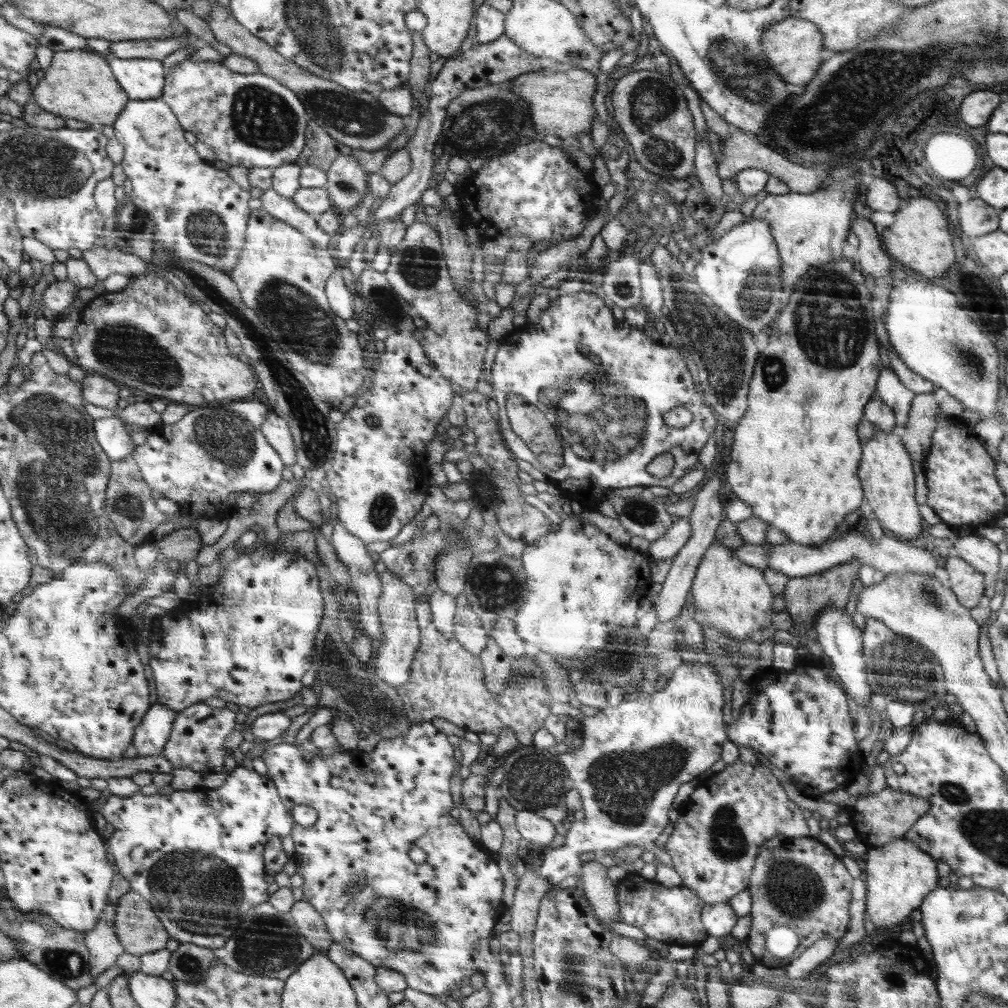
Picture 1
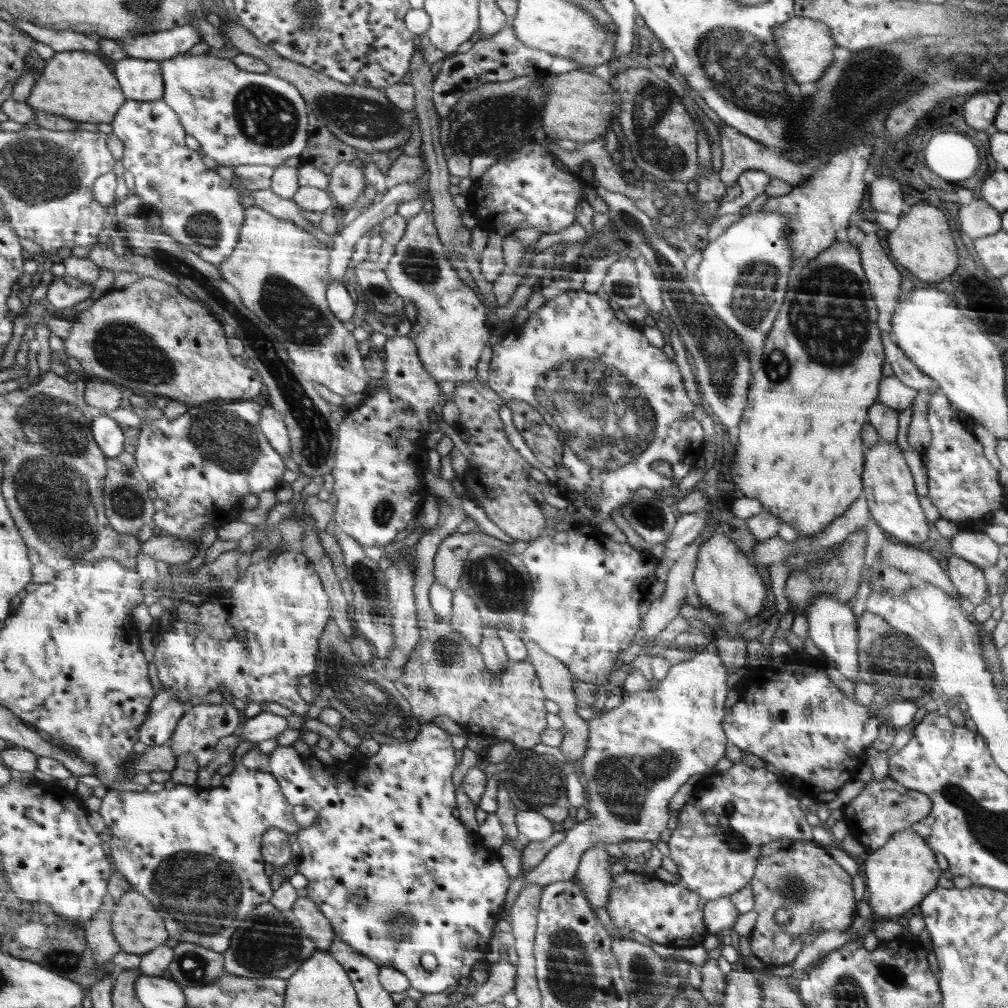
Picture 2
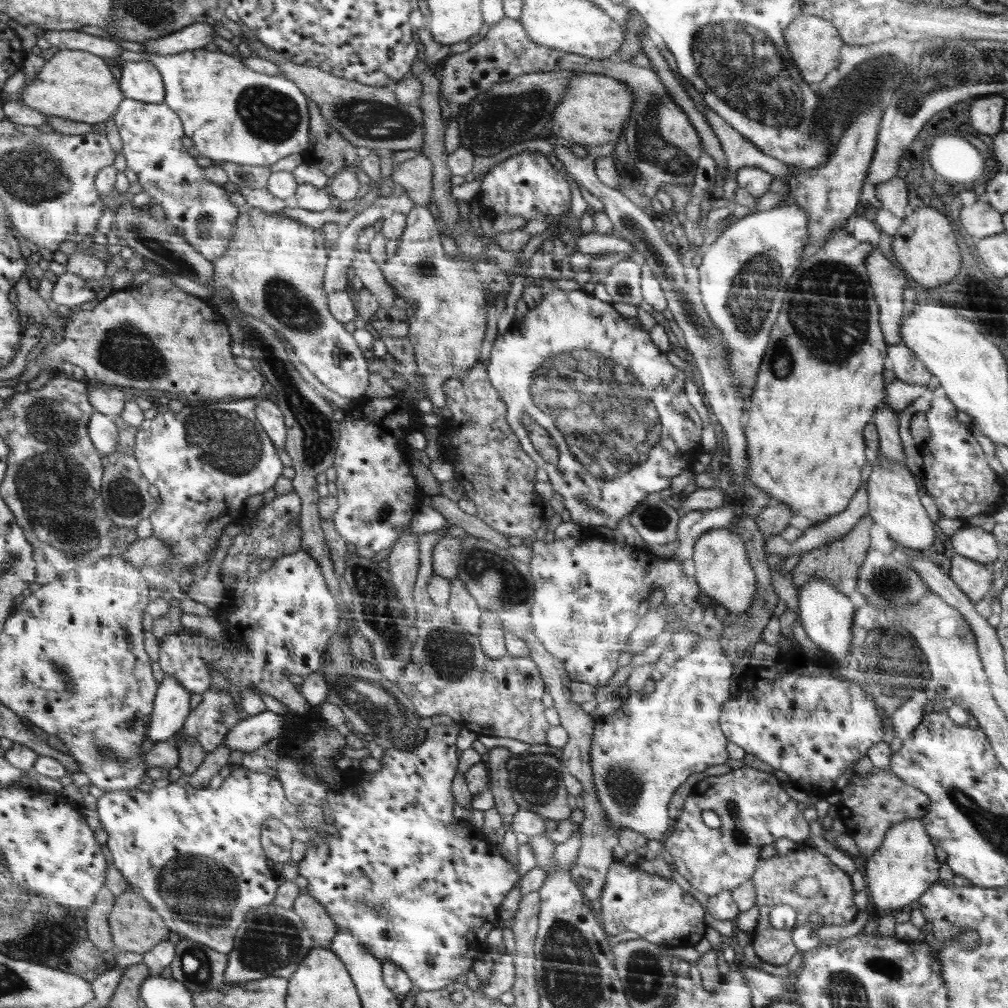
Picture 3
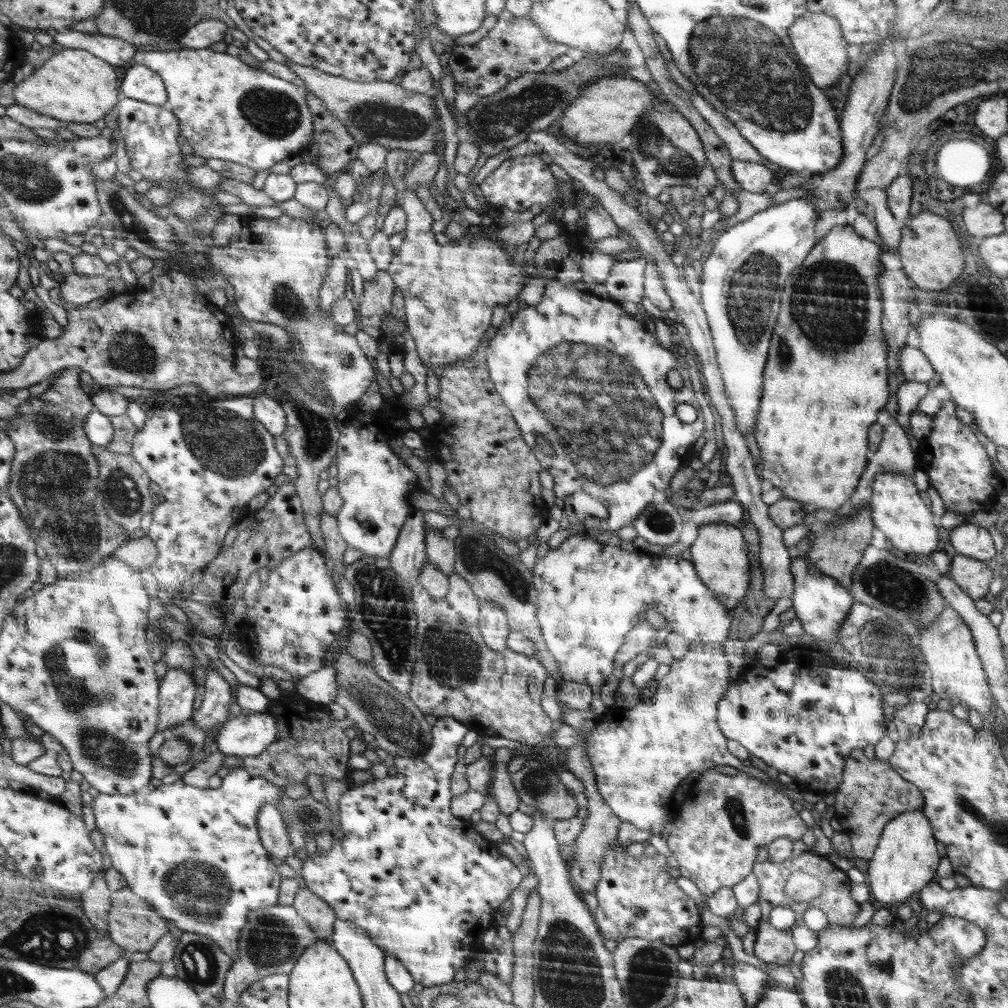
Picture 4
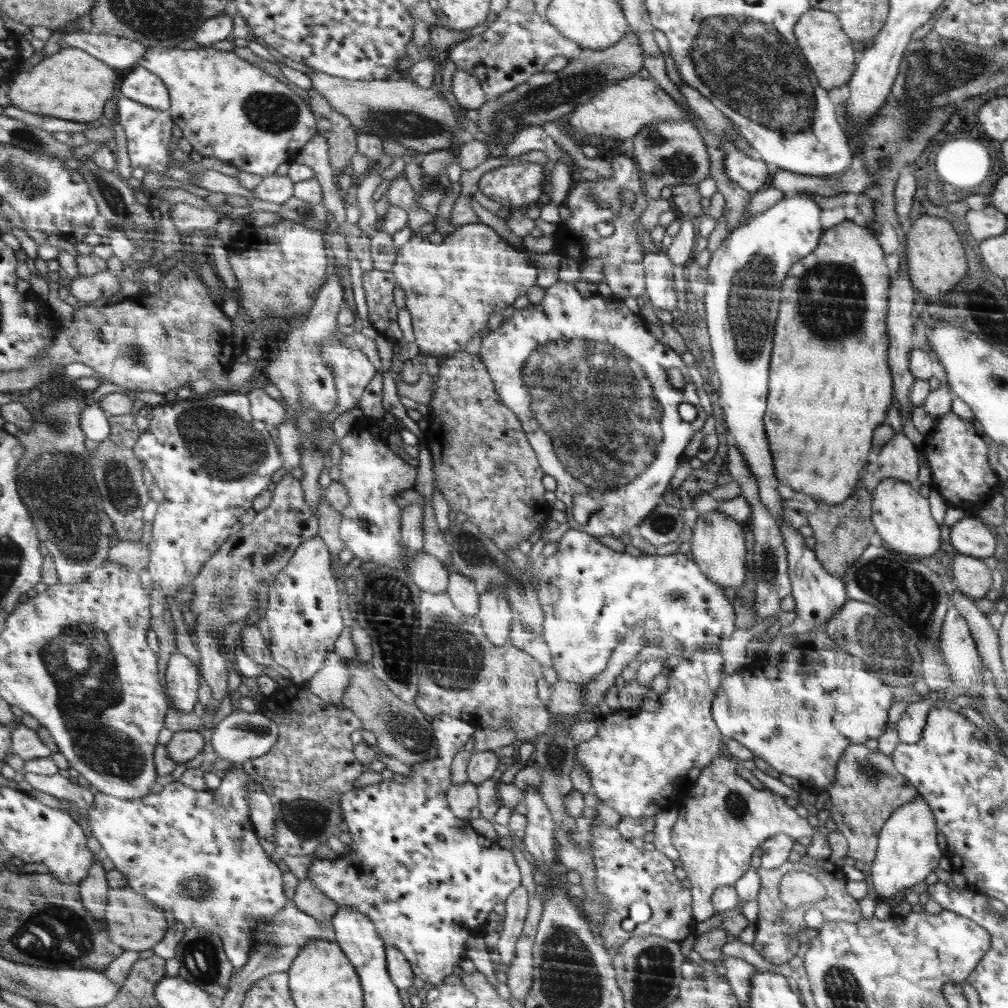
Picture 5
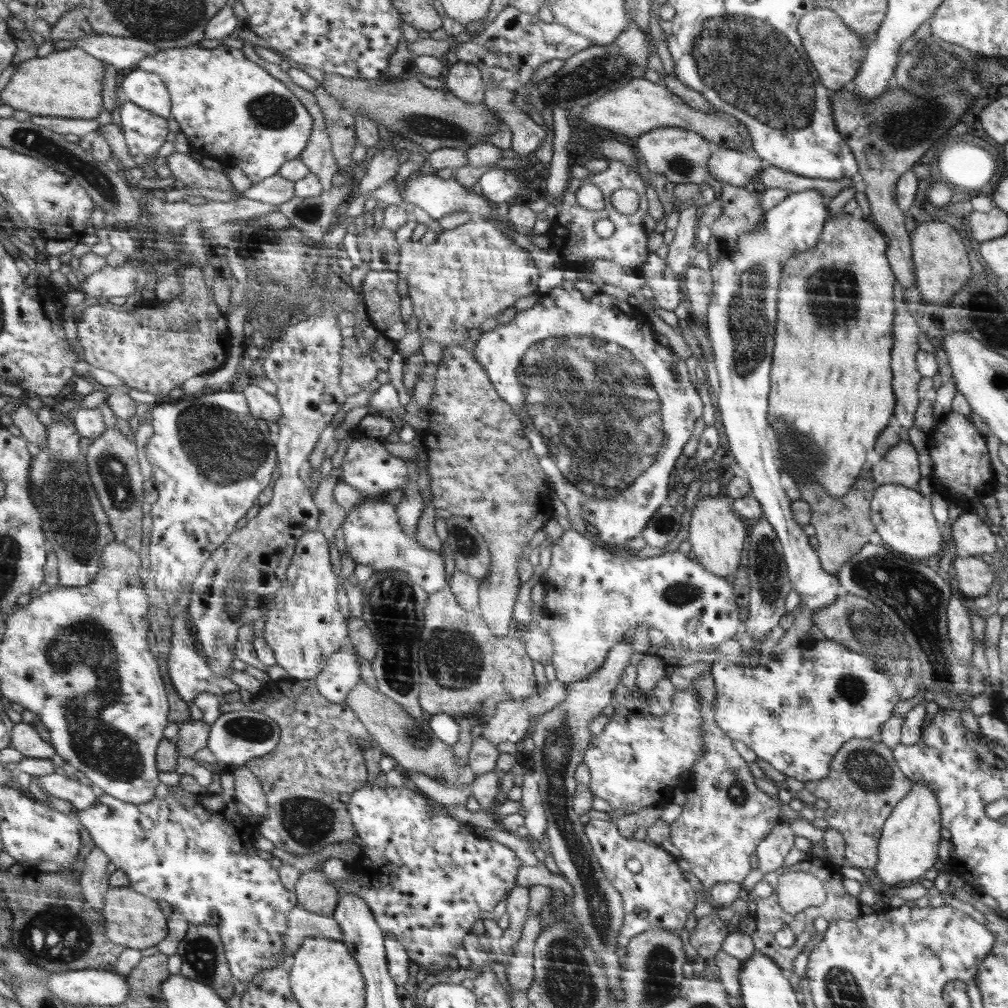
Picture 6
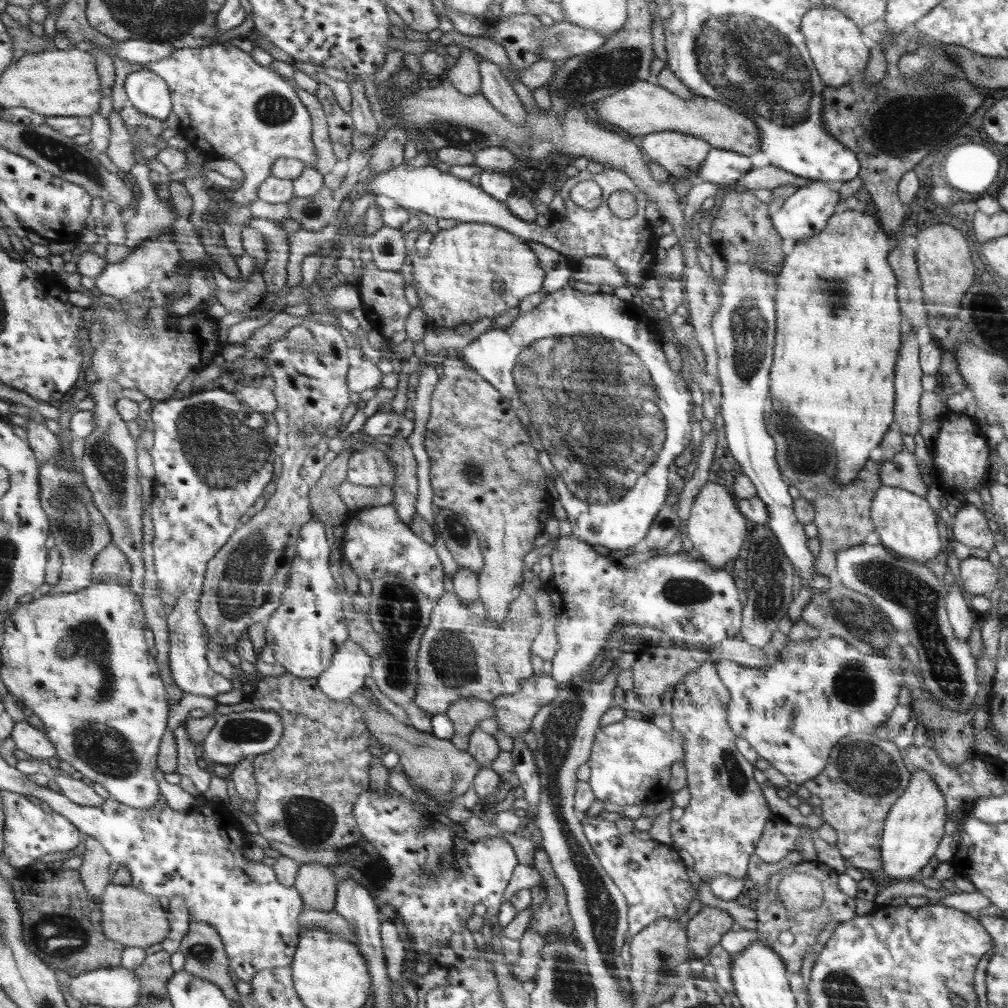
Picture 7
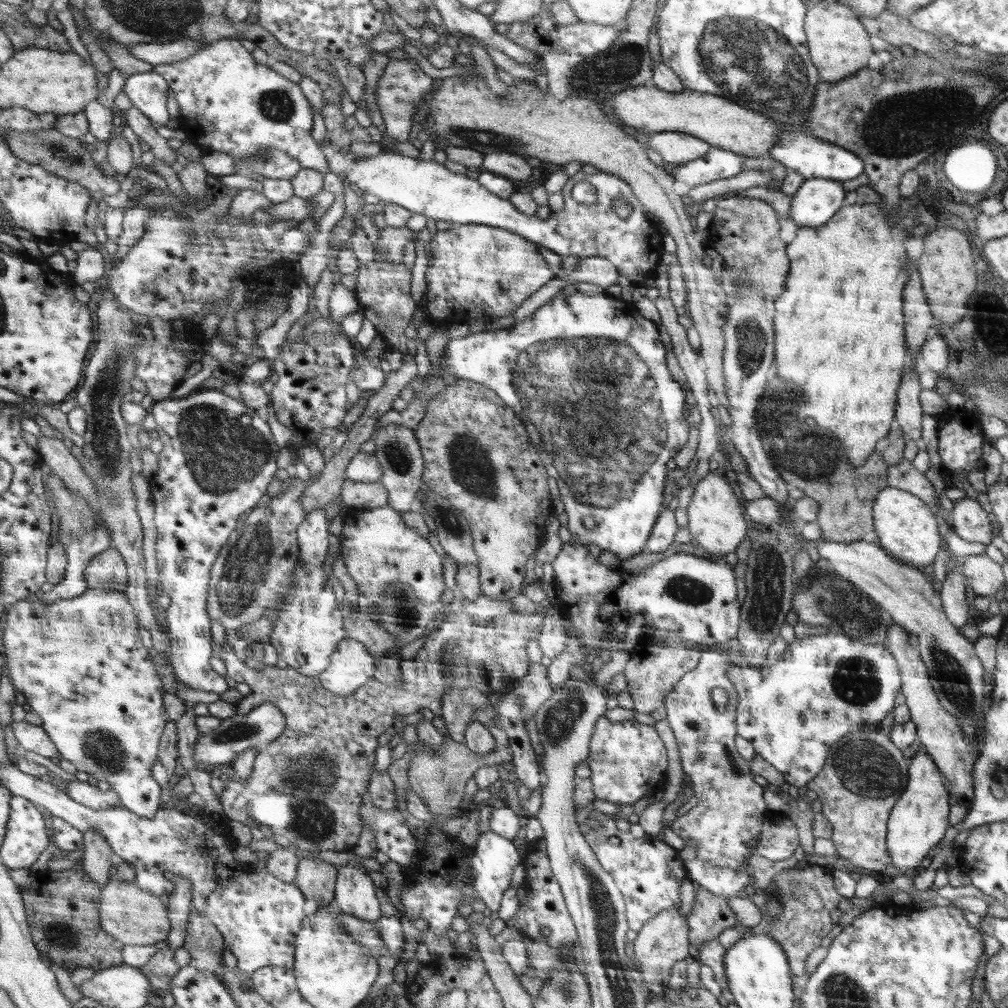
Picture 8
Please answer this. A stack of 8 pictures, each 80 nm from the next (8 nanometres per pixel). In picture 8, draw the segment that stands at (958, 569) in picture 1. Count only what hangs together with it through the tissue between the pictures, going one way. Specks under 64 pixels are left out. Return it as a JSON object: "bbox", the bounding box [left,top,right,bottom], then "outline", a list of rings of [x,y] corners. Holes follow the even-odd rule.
{"bbox":[961,553,1007,597],"outline":[[[986,553],[965,557],[961,571],[967,578],[966,584],[976,596],[992,597],[1007,585],[1002,566]]]}

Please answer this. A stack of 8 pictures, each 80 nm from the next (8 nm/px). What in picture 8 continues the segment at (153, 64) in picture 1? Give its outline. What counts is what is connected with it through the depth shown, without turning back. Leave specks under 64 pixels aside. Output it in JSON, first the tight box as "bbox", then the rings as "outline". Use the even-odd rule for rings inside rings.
{"bbox":[125,70,173,126],"outline":[[[155,70],[130,76],[125,85],[134,106],[142,110],[154,124],[170,126],[170,91],[173,90],[167,78]]]}

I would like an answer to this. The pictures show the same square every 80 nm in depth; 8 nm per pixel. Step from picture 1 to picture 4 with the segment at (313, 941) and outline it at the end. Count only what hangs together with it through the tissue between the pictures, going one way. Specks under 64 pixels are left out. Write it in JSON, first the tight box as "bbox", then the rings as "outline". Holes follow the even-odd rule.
{"bbox":[291,887,338,940],"outline":[[[308,887],[300,889],[291,904],[297,913],[308,921],[319,940],[329,940],[334,934],[334,924],[338,919],[332,908],[322,897]]]}

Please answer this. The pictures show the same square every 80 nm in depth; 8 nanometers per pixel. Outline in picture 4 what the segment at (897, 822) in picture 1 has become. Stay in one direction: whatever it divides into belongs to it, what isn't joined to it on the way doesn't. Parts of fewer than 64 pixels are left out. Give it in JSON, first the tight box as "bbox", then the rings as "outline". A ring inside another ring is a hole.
{"bbox":[834,749,925,861],"outline":[[[862,749],[850,756],[850,764],[846,764],[846,784],[835,792],[834,798],[834,817],[842,826],[840,832],[850,838],[854,858],[867,861],[873,858],[882,831],[890,820],[908,811],[922,810],[925,806],[925,797],[917,785],[906,780],[889,761],[868,758]]]}

